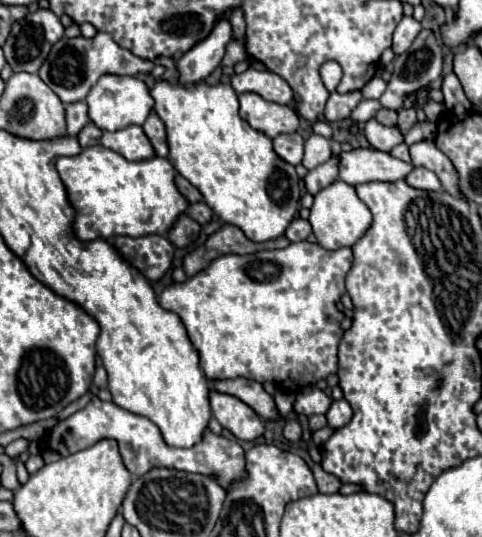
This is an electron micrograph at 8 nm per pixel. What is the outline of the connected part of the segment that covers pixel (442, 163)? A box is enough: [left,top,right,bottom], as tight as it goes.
[410,142,462,196]

